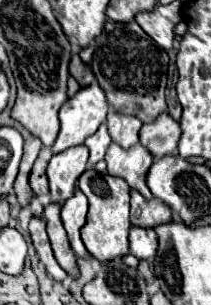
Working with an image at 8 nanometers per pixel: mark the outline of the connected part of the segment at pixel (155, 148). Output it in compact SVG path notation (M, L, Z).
M167 112L159 114L151 124L143 124L139 130L139 140L149 148L153 158L173 154L177 150L179 136L181 128Z

